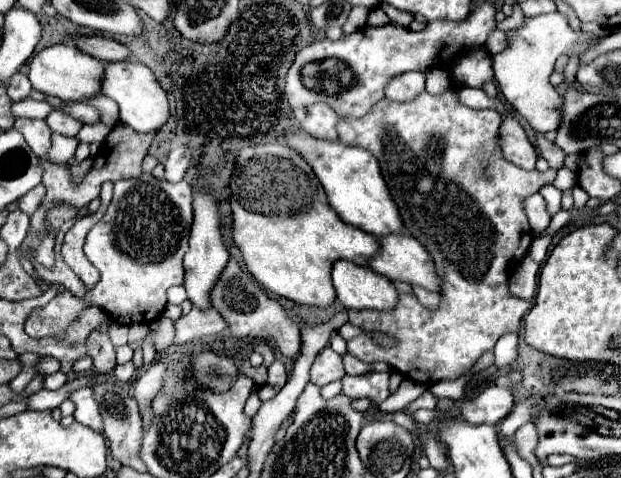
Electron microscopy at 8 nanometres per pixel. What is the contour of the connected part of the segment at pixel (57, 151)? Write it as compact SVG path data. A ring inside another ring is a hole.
M53 135L53 143L51 143L51 149L49 149L49 159L51 163L57 163L57 165L63 165L67 163L75 149L77 149L77 139L73 137L65 137L65 135Z

